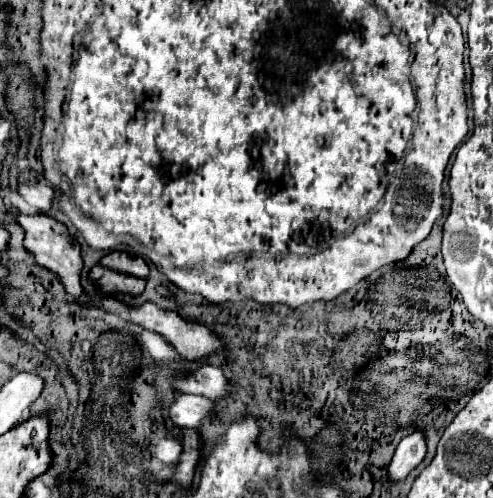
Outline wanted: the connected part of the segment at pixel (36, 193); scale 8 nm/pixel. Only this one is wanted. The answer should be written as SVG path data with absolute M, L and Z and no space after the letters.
M19 184L17 192L39 212L49 212L53 198L55 198L55 190L47 184Z

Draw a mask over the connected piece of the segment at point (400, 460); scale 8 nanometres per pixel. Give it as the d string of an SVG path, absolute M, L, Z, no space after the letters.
M413 432L407 438L403 438L395 450L395 456L387 468L389 482L401 482L405 480L411 470L415 470L423 458L425 458L425 434L423 432Z

